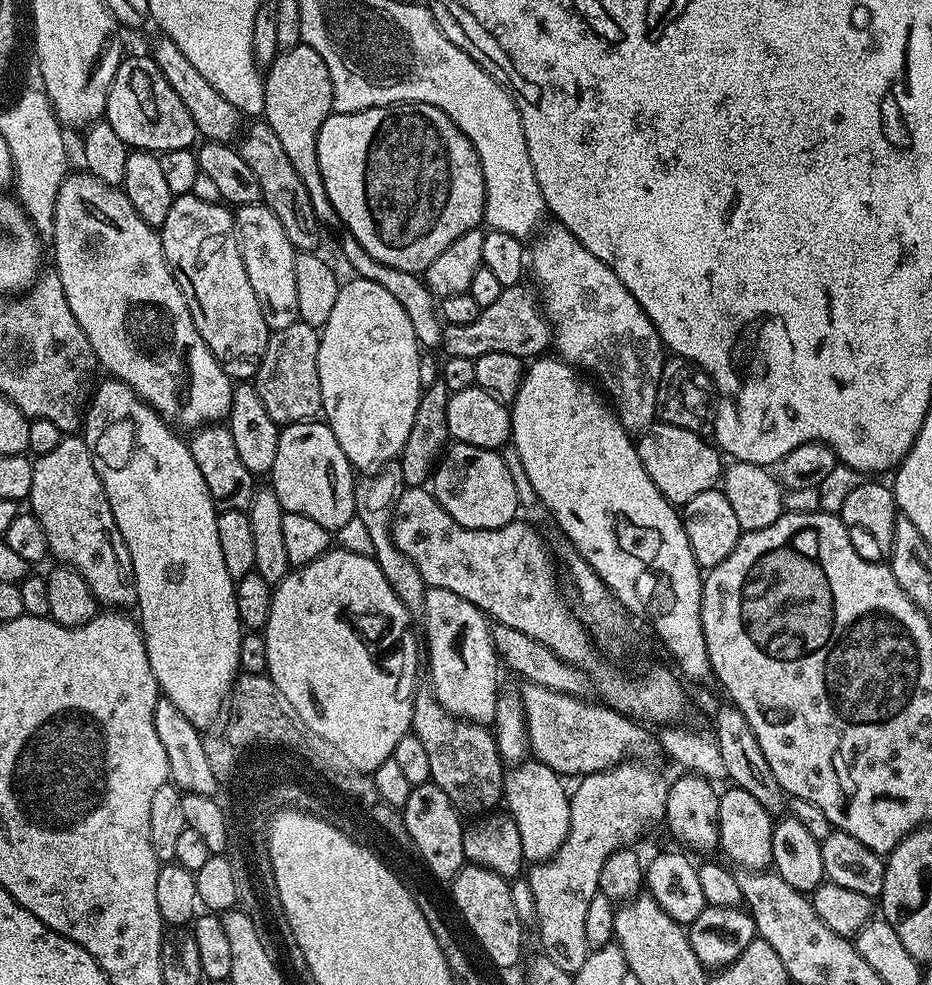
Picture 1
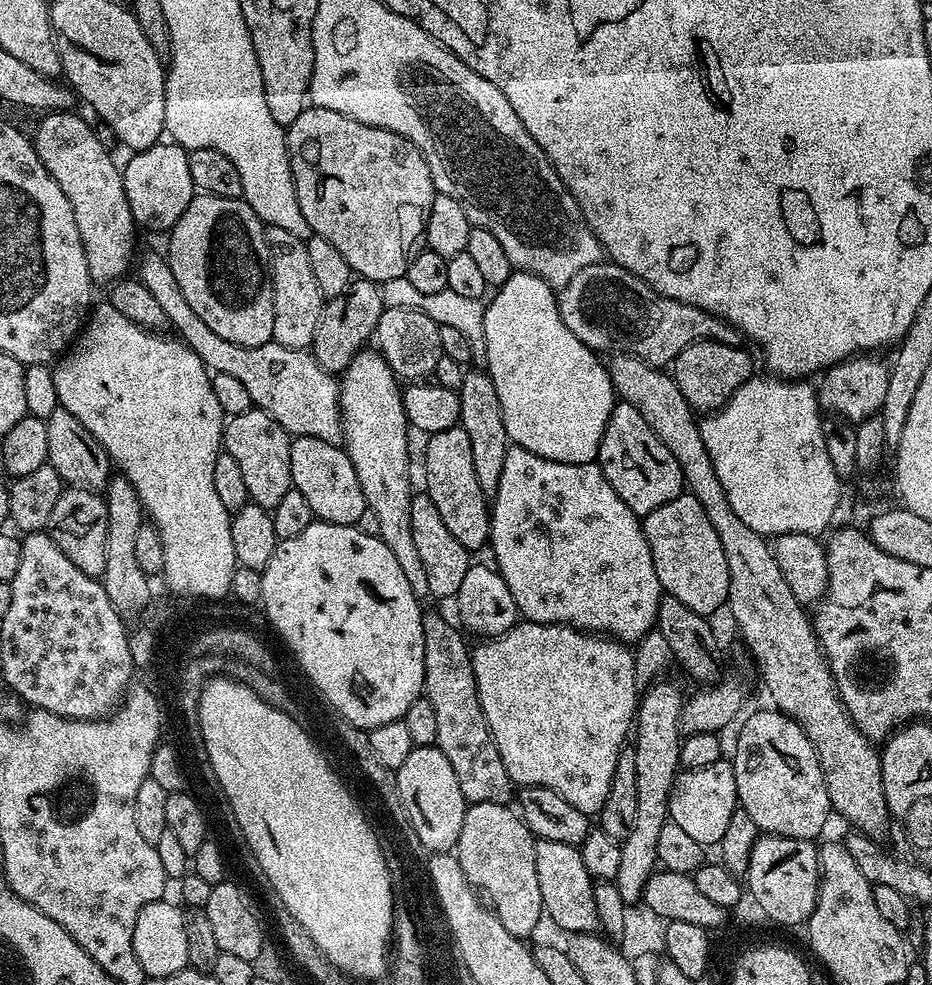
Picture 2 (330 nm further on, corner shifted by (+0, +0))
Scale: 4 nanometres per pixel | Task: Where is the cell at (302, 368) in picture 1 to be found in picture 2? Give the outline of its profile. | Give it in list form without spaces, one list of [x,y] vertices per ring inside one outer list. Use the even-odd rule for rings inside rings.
[[[363,278],[353,279],[342,294],[331,297],[325,303],[318,330],[314,330],[314,338],[310,354],[326,371],[333,374],[342,374],[350,366],[350,362],[362,351],[364,344],[373,339],[378,318],[384,313],[384,303],[380,297],[380,289],[371,280]]]

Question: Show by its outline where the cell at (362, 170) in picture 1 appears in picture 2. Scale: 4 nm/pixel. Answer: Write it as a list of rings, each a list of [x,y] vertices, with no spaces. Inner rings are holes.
[[[315,106],[305,108],[302,114],[298,114],[298,118],[294,118],[292,124],[287,125],[286,139],[288,159],[292,161],[292,177],[298,194],[298,206],[302,206],[302,215],[312,227],[313,233],[326,238],[326,242],[330,242],[330,246],[334,246],[334,250],[338,250],[338,254],[342,254],[342,258],[346,258],[346,262],[352,267],[352,271],[357,277],[373,282],[383,282],[390,278],[407,276],[412,257],[416,255],[424,239],[426,222],[430,218],[430,206],[438,195],[434,182],[430,178],[430,166],[426,166],[426,158],[420,153],[418,146],[414,146],[414,142],[410,142],[402,134],[366,126],[354,118],[346,118],[346,114],[338,114],[334,110]]]

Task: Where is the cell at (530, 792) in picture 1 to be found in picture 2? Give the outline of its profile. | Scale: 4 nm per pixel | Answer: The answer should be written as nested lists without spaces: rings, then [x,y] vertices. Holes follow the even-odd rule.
[[[537,839],[536,865],[538,866],[538,890],[542,890],[544,916],[552,919],[564,934],[596,932],[600,927],[598,910],[594,910],[593,878],[582,866],[580,849],[574,844]]]

